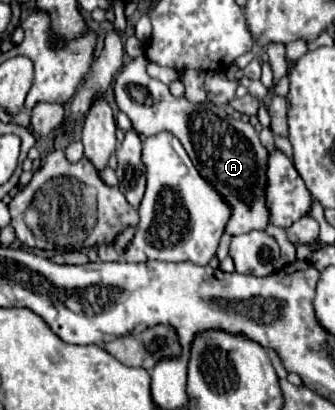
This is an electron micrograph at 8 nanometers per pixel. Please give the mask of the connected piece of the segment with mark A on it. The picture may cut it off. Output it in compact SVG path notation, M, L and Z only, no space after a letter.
M135 58L133 62L125 64L123 70L117 74L115 78L115 102L119 106L121 112L125 112L133 124L133 130L139 132L139 136L153 136L157 132L171 132L175 134L183 148L187 150L191 162L195 164L195 168L199 170L199 174L223 196L223 200L227 200L227 204L231 204L231 218L227 222L225 232L235 236L235 234L243 234L243 232L251 232L251 230L265 230L269 224L269 212L267 212L267 148L261 146L259 136L255 132L255 128L249 122L243 120L235 120L233 116L229 116L223 106L215 106L211 102L207 104L191 104L185 96L183 98L175 98L171 96L169 88L151 78L145 72L147 60L145 58Z

